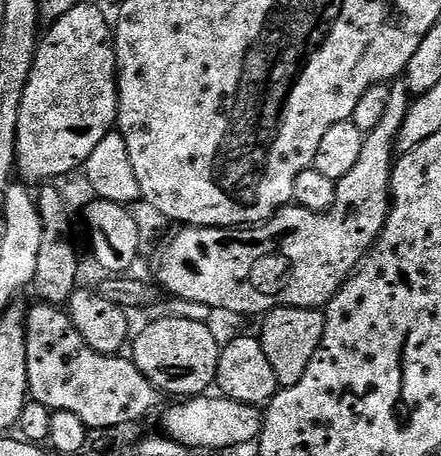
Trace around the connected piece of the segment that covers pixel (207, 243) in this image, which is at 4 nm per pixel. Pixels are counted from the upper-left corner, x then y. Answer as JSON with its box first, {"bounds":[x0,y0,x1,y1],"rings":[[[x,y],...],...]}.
{"bounds":[156,79,411,315],"rings":[[[397,79],[389,85],[389,94],[387,95],[386,107],[384,108],[383,117],[379,120],[379,125],[373,130],[365,133],[365,142],[363,143],[363,152],[359,155],[359,163],[355,163],[355,167],[351,167],[351,171],[347,171],[347,175],[343,175],[343,179],[337,182],[337,190],[335,191],[335,203],[326,213],[316,213],[310,209],[304,209],[301,205],[293,203],[288,207],[281,209],[274,217],[268,221],[262,221],[256,225],[248,227],[203,227],[197,225],[178,228],[177,234],[166,243],[161,249],[161,254],[157,257],[157,278],[156,284],[160,286],[166,294],[172,295],[178,301],[194,301],[196,305],[205,305],[210,311],[217,309],[226,309],[229,313],[257,313],[256,315],[264,315],[273,309],[280,309],[281,306],[287,307],[303,307],[304,309],[321,309],[328,306],[331,298],[341,290],[345,280],[348,279],[350,273],[357,268],[369,252],[369,249],[377,242],[377,236],[381,234],[381,229],[387,223],[389,218],[389,207],[391,204],[391,194],[389,192],[389,181],[393,178],[393,167],[395,164],[395,146],[397,144],[397,135],[400,127],[403,125],[404,117],[408,113],[409,104],[411,102],[411,94],[408,85],[404,80]]]}

